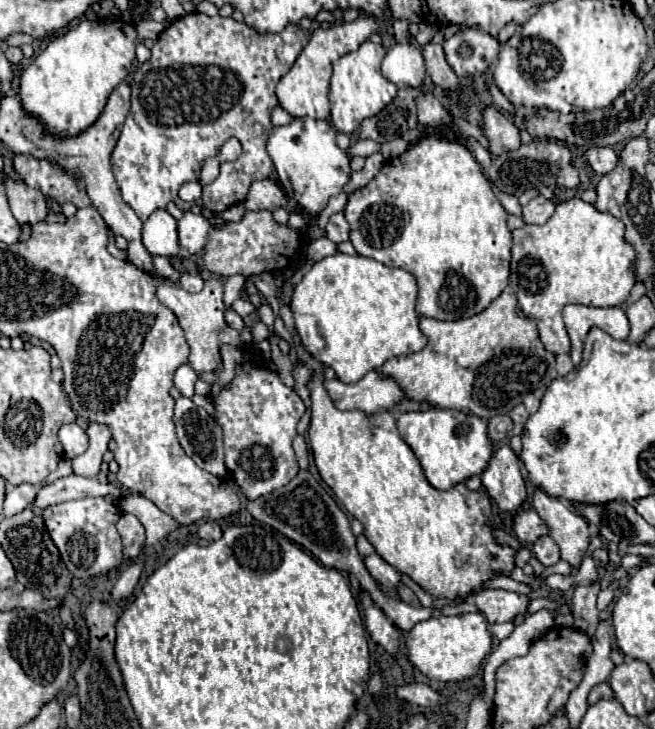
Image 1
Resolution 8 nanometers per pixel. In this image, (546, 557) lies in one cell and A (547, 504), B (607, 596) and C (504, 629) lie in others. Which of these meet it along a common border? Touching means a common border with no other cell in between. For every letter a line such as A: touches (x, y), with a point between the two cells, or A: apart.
A: touches (555, 543)
B: apart
C: apart

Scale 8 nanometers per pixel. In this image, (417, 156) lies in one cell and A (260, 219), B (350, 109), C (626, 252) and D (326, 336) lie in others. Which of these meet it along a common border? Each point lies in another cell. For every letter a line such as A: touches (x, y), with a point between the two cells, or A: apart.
A: apart
B: apart
C: touches (510, 259)
D: touches (397, 267)

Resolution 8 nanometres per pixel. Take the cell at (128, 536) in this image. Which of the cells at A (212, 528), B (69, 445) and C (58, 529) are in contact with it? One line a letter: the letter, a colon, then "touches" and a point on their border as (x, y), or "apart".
A: apart
B: apart
C: touches (121, 537)

